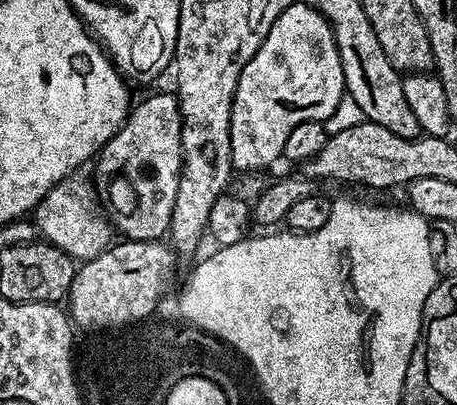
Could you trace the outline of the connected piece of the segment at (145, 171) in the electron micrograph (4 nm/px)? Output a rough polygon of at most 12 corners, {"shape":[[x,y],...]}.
{"shape":[[177,94],[133,104],[96,156],[119,236],[161,240],[182,176]]}

